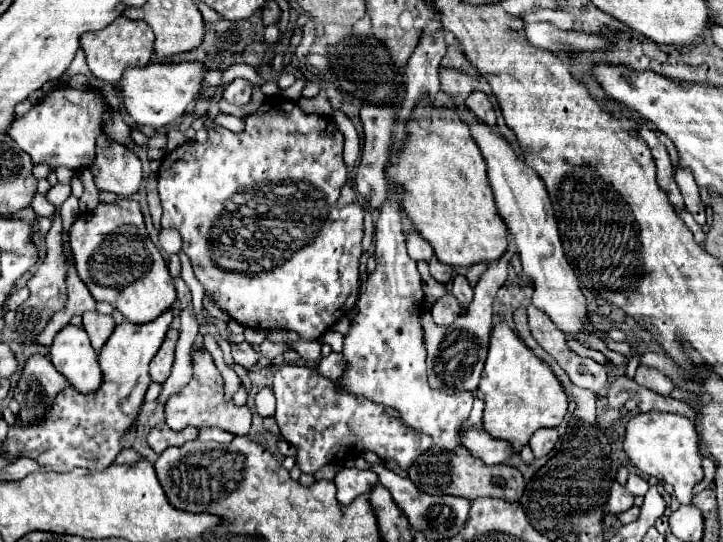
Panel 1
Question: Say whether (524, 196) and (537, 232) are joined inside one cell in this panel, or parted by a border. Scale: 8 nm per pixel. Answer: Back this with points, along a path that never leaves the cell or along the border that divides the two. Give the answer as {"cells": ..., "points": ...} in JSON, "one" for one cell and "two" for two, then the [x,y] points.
{"cells":"one","points":[[531,225]]}

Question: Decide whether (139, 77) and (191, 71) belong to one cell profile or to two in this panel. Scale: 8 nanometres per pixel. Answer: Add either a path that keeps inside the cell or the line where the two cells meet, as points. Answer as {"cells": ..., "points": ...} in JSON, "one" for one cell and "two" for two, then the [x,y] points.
{"cells":"one","points":[[168,74]]}

